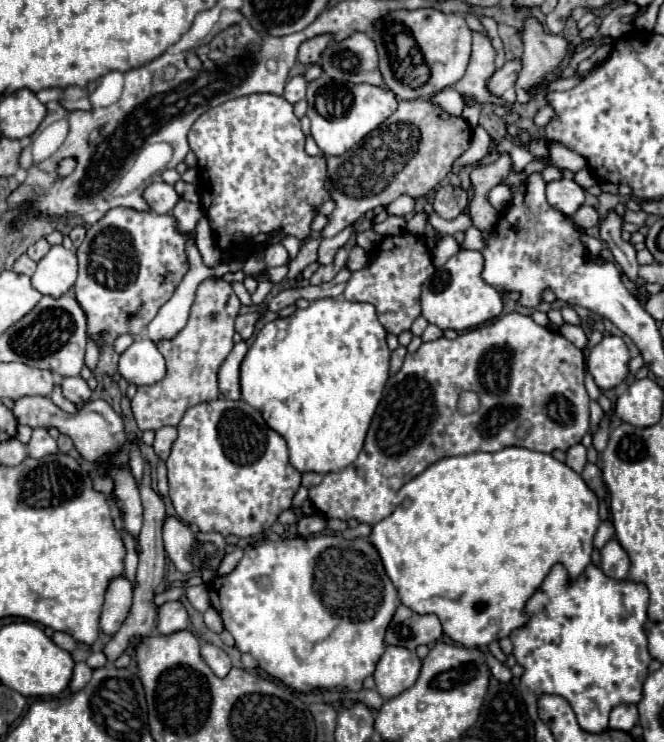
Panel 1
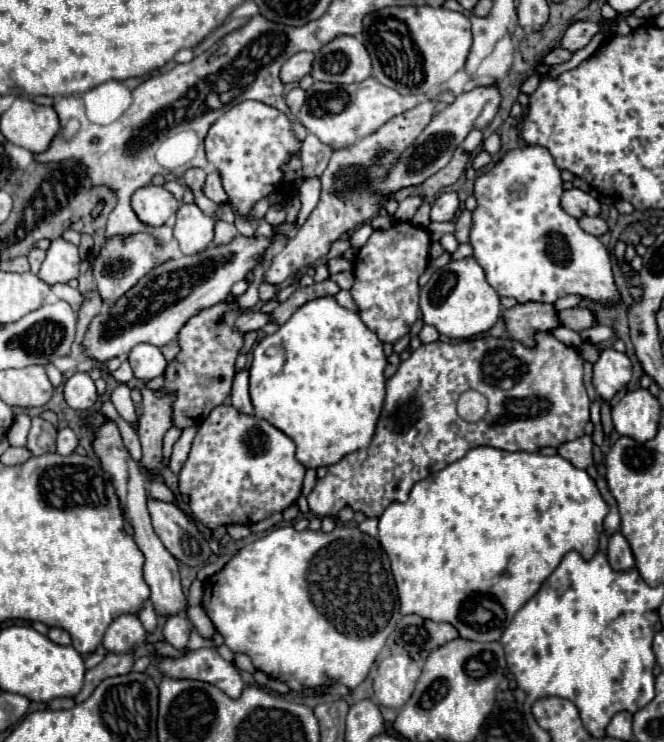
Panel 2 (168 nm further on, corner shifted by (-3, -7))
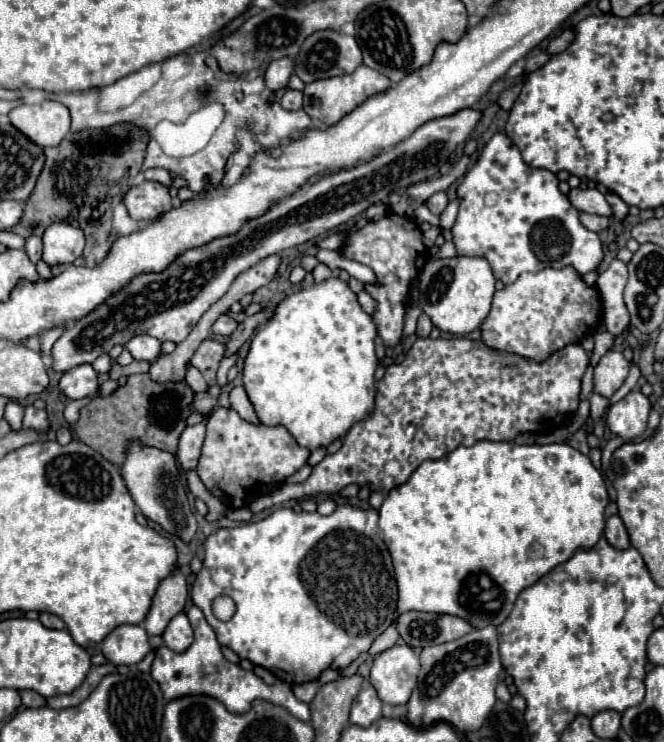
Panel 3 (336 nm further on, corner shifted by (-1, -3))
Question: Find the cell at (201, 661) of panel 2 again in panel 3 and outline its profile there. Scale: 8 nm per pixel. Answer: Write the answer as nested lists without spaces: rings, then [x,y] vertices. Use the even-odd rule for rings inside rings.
[[[192,606],[186,612],[192,628],[194,628],[194,642],[186,652],[174,652],[166,646],[156,648],[156,656],[154,656],[154,674],[152,678],[156,678],[156,682],[160,684],[164,698],[178,698],[180,694],[208,694],[214,698],[220,698],[220,702],[224,702],[224,706],[228,706],[228,710],[242,714],[248,710],[248,706],[252,704],[252,700],[256,698],[264,698],[272,704],[284,706],[290,714],[294,714],[296,718],[308,722],[310,720],[310,710],[308,704],[298,702],[290,690],[290,686],[282,680],[276,680],[272,686],[264,684],[254,672],[248,672],[244,668],[240,668],[238,664],[228,662],[222,652],[220,652],[220,644],[216,640],[214,630],[210,628],[210,624],[206,622],[202,610],[198,606]]]

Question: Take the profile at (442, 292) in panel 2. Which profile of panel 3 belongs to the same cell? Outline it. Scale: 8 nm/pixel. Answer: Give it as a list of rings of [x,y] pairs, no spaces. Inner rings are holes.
[[[454,256],[454,258],[436,258],[428,260],[424,270],[418,276],[420,284],[420,298],[418,306],[424,314],[430,316],[432,324],[442,332],[450,334],[468,334],[482,326],[490,312],[490,304],[494,298],[494,276],[484,262],[484,258],[468,258],[468,256]]]

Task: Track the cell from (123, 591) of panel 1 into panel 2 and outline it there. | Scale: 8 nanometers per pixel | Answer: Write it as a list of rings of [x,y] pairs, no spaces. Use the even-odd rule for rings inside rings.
[[[122,614],[108,626],[104,634],[104,648],[114,654],[128,654],[144,640],[146,640],[146,630],[140,624],[138,616]]]

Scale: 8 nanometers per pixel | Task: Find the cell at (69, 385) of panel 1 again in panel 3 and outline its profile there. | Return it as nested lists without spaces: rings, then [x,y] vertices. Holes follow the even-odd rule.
[[[80,364],[60,378],[60,390],[68,400],[80,400],[86,396],[94,396],[98,390],[98,378],[90,364]]]

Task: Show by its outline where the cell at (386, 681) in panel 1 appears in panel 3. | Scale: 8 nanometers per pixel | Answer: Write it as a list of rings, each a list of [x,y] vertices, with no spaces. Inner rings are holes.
[[[396,644],[388,650],[384,650],[382,654],[376,656],[374,664],[372,664],[372,670],[370,670],[370,684],[376,688],[378,692],[378,698],[386,704],[406,704],[410,694],[412,694],[412,688],[416,686],[416,676],[420,672],[420,658],[418,654],[408,646],[408,644]]]

